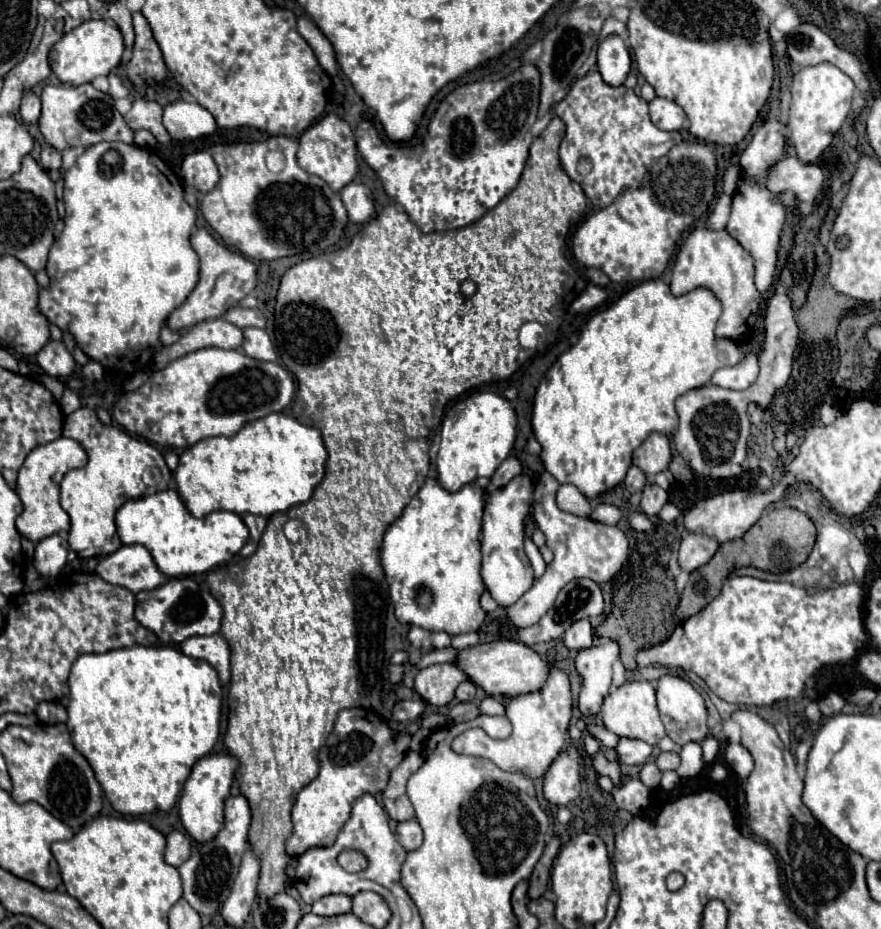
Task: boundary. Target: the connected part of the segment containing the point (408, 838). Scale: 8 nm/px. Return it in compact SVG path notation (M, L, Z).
M407 820L407 822L399 822L397 830L395 830L395 836L399 840L399 844L411 852L411 850L417 850L423 842L423 830L419 826L417 820Z

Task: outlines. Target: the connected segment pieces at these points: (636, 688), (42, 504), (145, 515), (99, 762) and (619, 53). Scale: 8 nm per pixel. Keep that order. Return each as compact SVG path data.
M627 682L619 688L613 688L601 706L601 718L609 732L625 738L639 738L651 746L657 746L665 736L665 726L655 704L655 688L649 682Z
M57 438L49 444L37 446L23 462L17 478L17 494L23 502L23 512L17 518L19 534L27 536L33 542L47 538L47 534L67 532L69 530L69 514L59 504L59 484L69 470L83 468L87 464L87 452L83 446L71 438Z
M167 488L167 490L157 492L153 496L127 500L119 508L115 524L117 524L117 532L119 532L123 544L143 544L145 548L149 548L151 554L155 556L155 564L169 576L187 576L187 574L207 572L213 566L233 558L249 538L249 530L247 530L247 526L245 526L245 522L243 522L243 518L239 514L217 510L217 512L209 512L203 518L195 518L187 510L185 502L181 500L181 496L179 496L179 492L175 488Z
M131 646L131 648L119 648L119 650L109 650L103 654L81 654L71 668L69 674L69 706L67 706L67 728L73 740L73 746L87 758L87 762L91 764L95 778L99 780L105 796L109 798L111 806L121 812L121 814L131 814L131 816L141 816L141 814L151 814L155 810L169 810L181 790L183 784L193 768L193 764L203 758L205 754L211 752L211 748L217 742L219 736L219 720L221 720L221 700L223 700L223 686L219 682L217 670L203 660L185 656L181 650L173 648L173 646Z
M607 36L597 48L597 68L611 86L621 86L631 70L631 54L621 36Z

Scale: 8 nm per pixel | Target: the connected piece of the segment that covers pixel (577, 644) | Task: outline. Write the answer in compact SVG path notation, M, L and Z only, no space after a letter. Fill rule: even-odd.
M587 618L575 622L563 636L563 642L569 650L583 650L583 648L589 648L593 644L593 628L589 624Z

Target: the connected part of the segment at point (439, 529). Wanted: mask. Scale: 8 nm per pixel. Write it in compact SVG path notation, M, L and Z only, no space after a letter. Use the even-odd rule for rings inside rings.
M429 478L415 498L405 506L401 518L397 518L383 538L381 564L389 582L389 594L395 604L395 616L401 624L413 624L425 630L443 630L449 636L477 632L487 618L487 612L479 606L479 598L485 592L481 578L481 514L483 514L483 488L467 484L459 492L445 492L435 478Z

